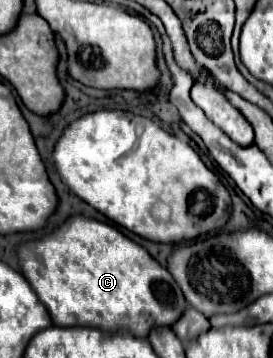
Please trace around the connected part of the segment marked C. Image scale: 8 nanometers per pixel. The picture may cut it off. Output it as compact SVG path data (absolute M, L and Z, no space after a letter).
M73 216L59 230L41 238L39 244L37 240L23 244L19 248L19 260L25 278L37 292L39 300L47 306L51 320L57 326L87 326L99 328L103 332L125 330L131 336L147 338L151 328L159 328L159 324L171 328L171 324L181 318L181 312L187 306L181 288L167 268L151 258L143 246L115 230L115 226L91 218Z

